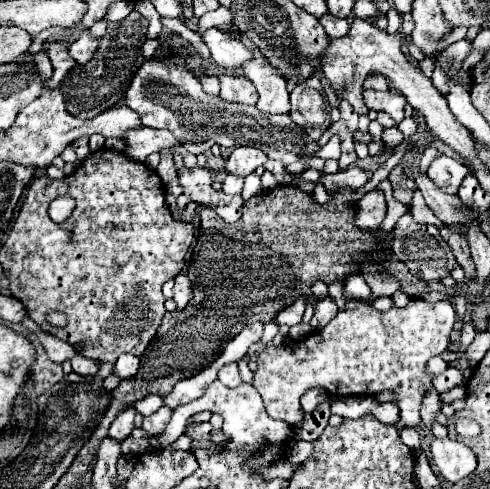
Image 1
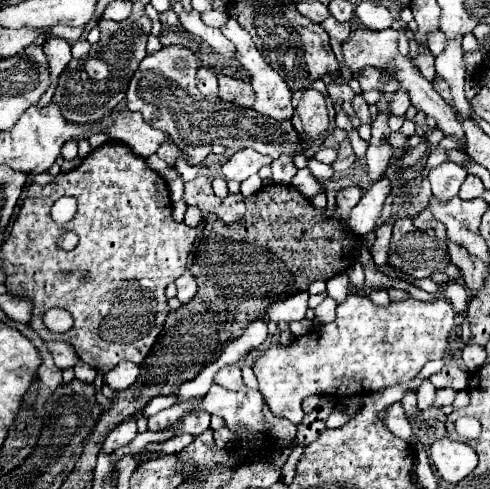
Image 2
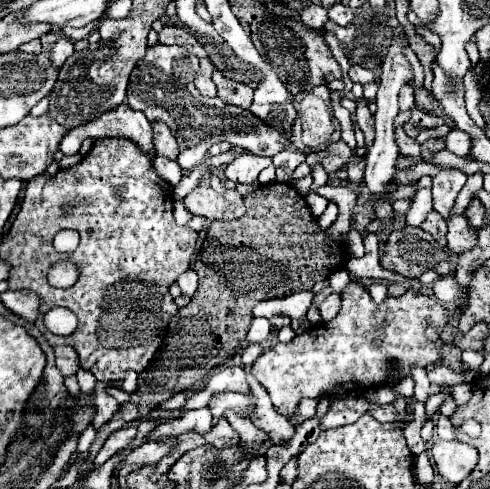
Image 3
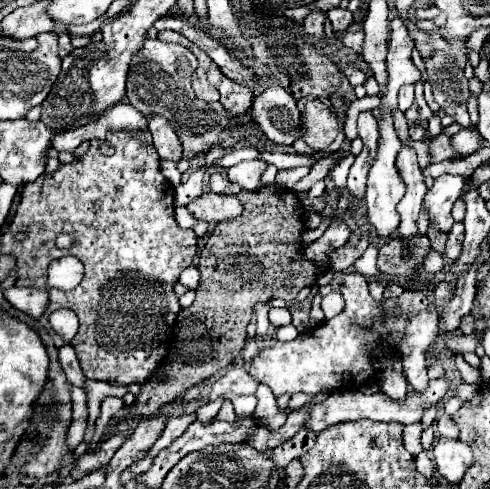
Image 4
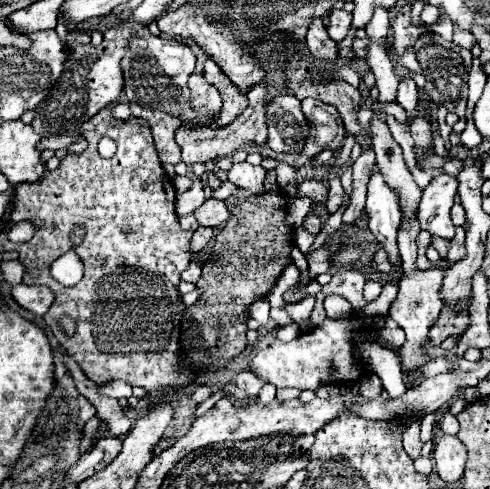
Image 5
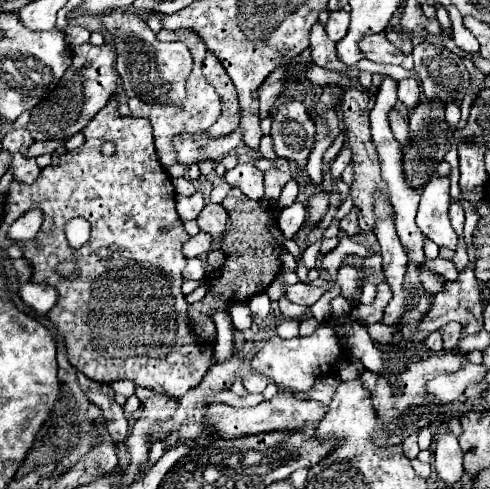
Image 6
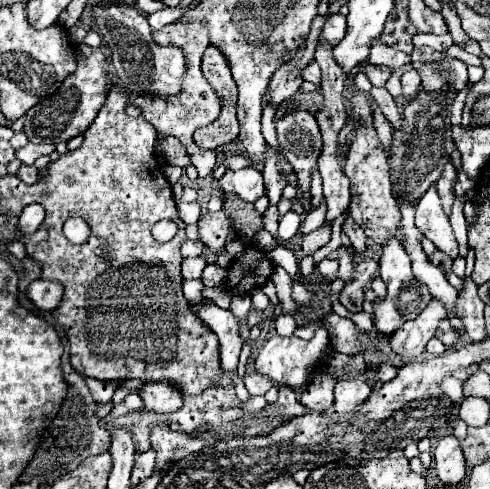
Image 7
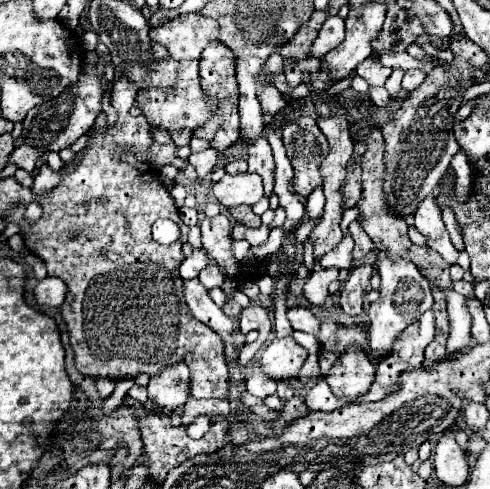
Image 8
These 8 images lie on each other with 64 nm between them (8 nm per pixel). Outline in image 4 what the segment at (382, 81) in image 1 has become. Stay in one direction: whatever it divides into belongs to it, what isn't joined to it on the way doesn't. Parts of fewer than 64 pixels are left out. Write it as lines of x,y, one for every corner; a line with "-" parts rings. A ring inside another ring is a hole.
346,66
346,68
342,68
342,72
346,74
346,78
350,80
350,84
352,84
352,86
358,86
358,84
364,84
364,82
368,80
366,72
362,72
362,70
354,68
354,66

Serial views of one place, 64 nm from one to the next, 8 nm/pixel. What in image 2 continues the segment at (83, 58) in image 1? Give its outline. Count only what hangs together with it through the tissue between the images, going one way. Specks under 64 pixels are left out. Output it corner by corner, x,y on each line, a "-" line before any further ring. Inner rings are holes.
80,38
76,44
72,44
72,56
74,58
82,60
88,56
88,52
90,52
90,42
86,38

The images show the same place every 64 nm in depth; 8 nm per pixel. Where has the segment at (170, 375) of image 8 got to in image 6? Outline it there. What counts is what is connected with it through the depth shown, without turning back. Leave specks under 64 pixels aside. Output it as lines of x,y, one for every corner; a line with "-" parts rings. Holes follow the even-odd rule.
150,394
148,400
144,402
144,412
142,412
142,418
150,420
150,422
166,422
172,418
174,410
178,406
178,400
176,398
170,398
170,396
164,396
164,394

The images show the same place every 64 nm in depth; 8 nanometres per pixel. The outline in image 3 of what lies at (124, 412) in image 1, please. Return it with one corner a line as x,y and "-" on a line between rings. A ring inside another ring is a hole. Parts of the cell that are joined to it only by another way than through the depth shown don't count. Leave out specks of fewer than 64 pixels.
126,426
122,428
120,432
114,432
112,436
108,436
108,440
104,442
102,450
96,454
94,458
94,464
104,464
112,454
116,454
120,448
126,448
132,440
136,438
136,428
134,426

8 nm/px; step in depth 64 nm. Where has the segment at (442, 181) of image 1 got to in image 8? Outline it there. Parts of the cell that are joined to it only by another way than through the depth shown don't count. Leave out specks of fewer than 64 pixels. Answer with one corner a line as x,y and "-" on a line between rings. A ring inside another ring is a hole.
434,196
424,198
422,204
418,206
418,210
414,212
414,226
418,232
422,232
426,236
427,245
432,250
436,250
438,254
442,254
442,258
448,264
454,264
458,260
458,250
454,248
454,244
448,236
440,206
436,204

